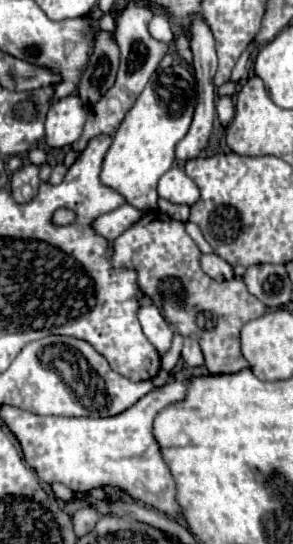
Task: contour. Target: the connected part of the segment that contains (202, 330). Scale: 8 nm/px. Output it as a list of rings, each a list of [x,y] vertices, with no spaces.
[[[150,210],[114,240],[112,250],[110,264],[114,268],[134,268],[138,272],[140,288],[162,310],[172,330],[200,342],[206,368],[212,376],[236,374],[248,368],[248,362],[240,352],[240,328],[246,322],[260,318],[266,312],[266,306],[256,296],[248,294],[240,276],[234,278],[234,284],[218,284],[202,272],[200,250],[186,234],[184,222],[178,222],[164,212]]]

